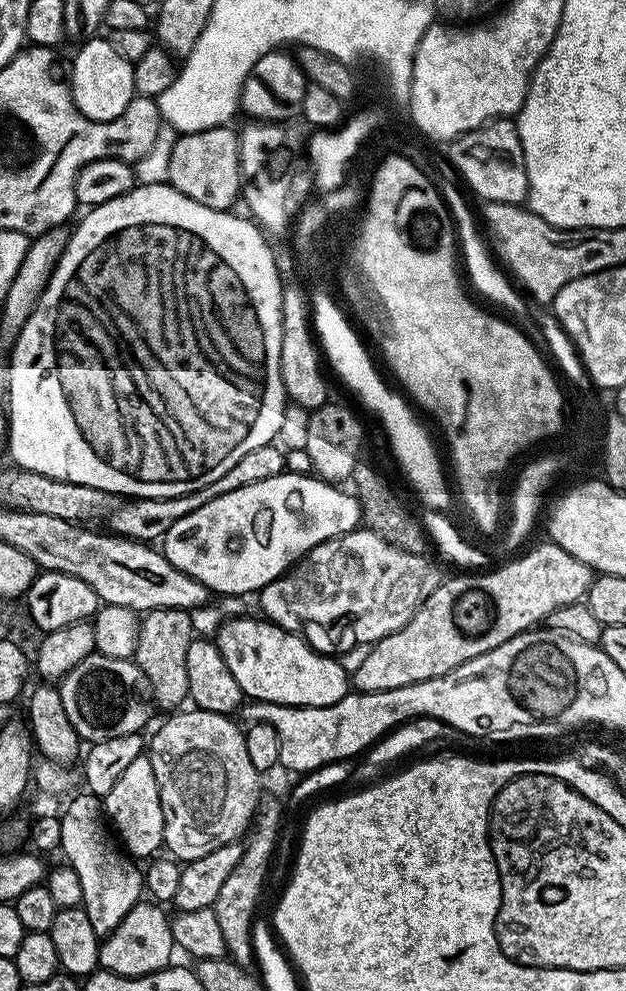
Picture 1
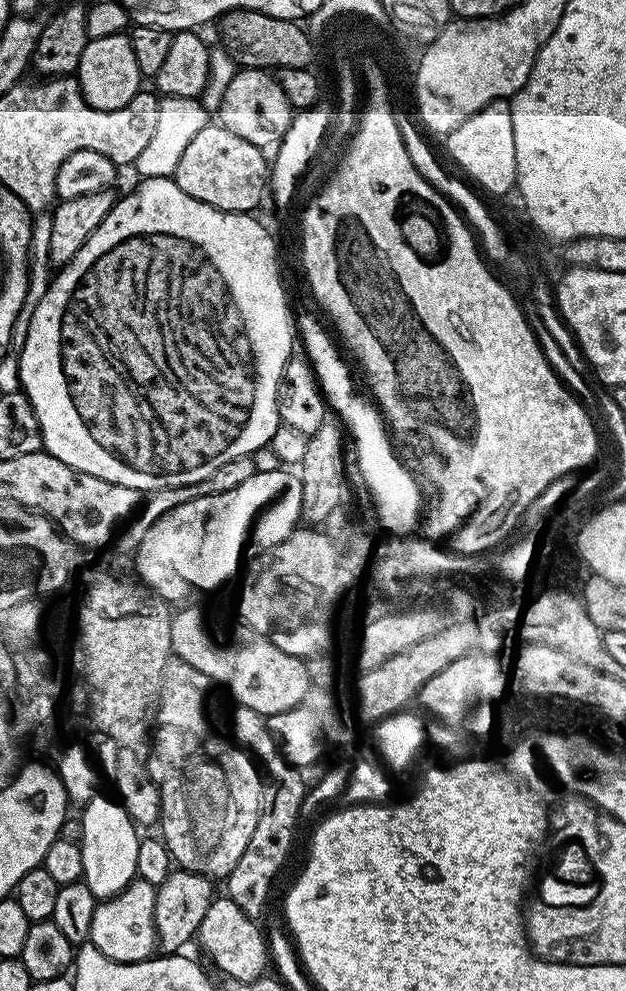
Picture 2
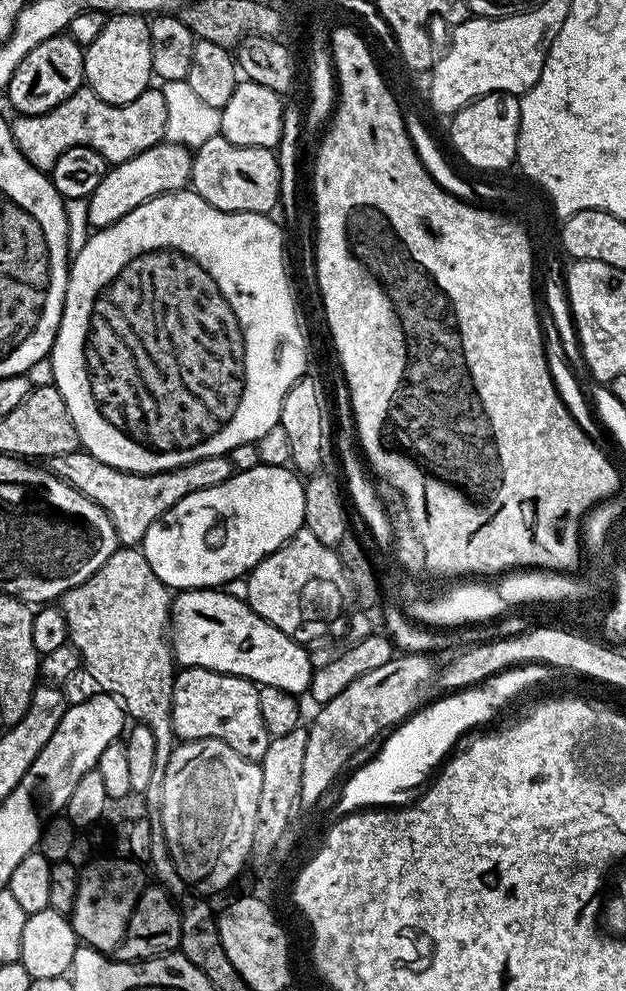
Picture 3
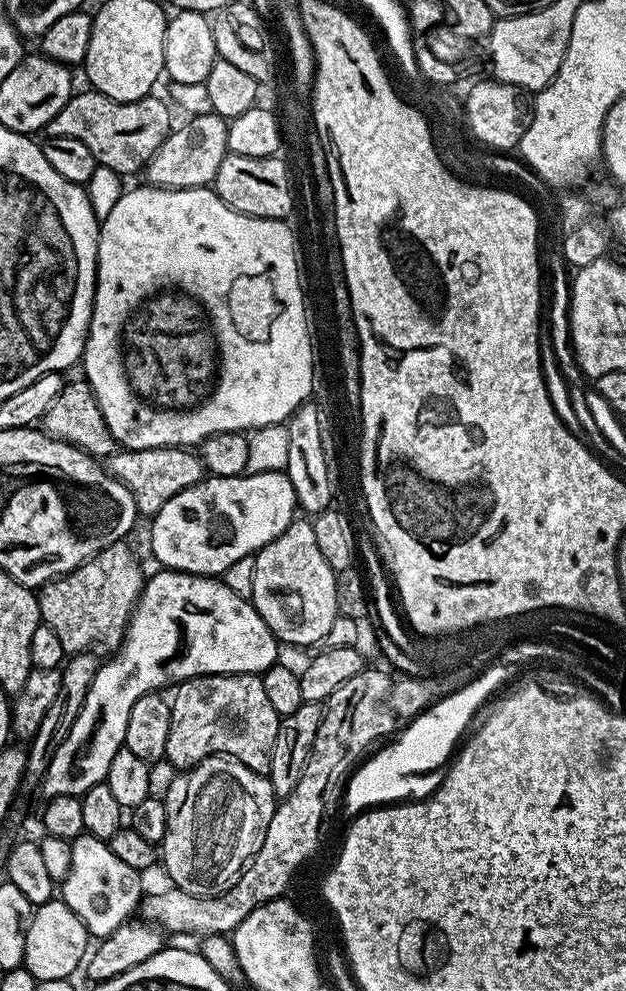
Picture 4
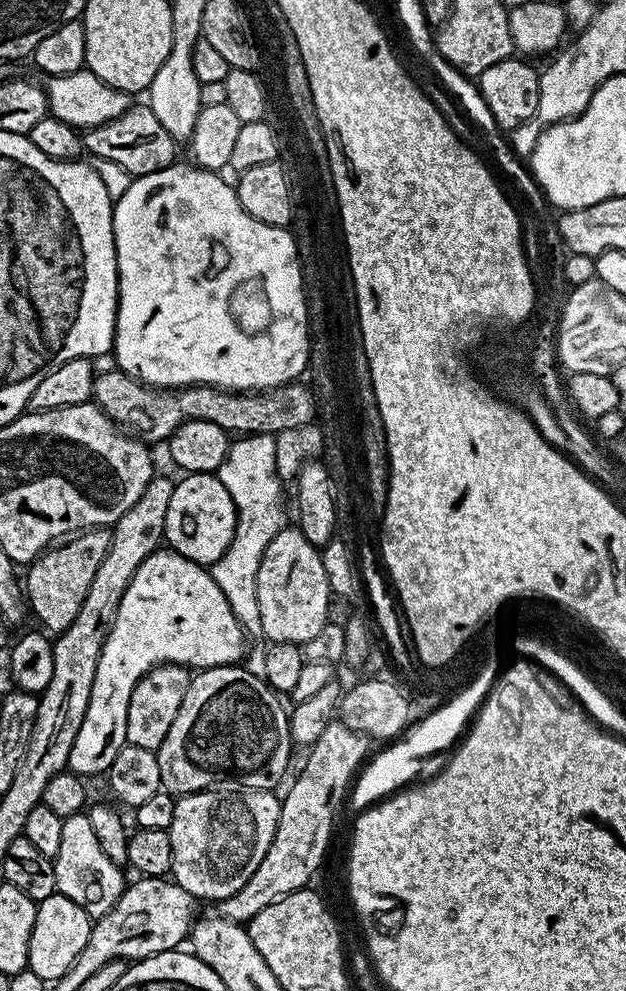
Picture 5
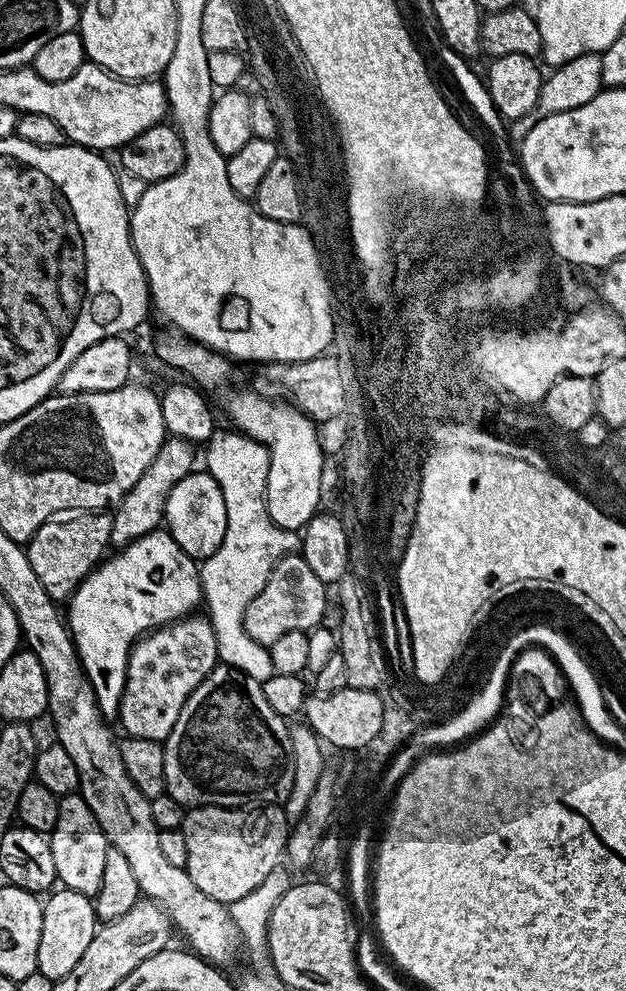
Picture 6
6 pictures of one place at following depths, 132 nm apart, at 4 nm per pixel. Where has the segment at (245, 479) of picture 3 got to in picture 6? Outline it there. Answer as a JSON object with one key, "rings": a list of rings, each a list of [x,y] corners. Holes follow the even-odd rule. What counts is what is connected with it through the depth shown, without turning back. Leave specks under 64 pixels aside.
{"rings":[[[193,470],[178,482],[178,486],[174,486],[174,490],[170,490],[164,524],[174,542],[178,542],[178,546],[182,546],[182,550],[197,562],[203,562],[218,550],[218,546],[222,546],[222,538],[226,534],[226,502],[222,502],[222,490],[209,472]]]}

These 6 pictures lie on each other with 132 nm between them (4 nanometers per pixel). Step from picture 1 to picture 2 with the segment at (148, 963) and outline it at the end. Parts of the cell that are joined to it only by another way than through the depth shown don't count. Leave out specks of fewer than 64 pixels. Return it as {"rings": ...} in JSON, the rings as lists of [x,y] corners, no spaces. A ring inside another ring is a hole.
{"rings":[[[139,878],[132,879],[116,896],[97,903],[94,916],[90,918],[88,940],[114,962],[133,964],[149,959],[158,948],[153,918],[155,901],[156,885]]]}

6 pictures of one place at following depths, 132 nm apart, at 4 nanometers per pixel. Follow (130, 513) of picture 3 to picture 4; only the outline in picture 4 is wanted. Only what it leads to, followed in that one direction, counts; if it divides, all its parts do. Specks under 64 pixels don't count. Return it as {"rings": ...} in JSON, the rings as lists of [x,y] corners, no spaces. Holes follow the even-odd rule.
{"rings":[[[191,447],[151,448],[150,450],[117,450],[107,457],[107,471],[134,494],[137,513],[154,518],[174,494],[205,479],[206,469],[200,456]]]}

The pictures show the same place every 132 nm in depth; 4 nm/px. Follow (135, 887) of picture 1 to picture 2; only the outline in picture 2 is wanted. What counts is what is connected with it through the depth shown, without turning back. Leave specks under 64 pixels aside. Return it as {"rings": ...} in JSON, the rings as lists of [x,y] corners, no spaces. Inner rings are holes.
{"rings":[[[98,794],[81,809],[78,843],[82,854],[82,880],[98,900],[116,896],[137,877],[138,846],[142,839],[137,825],[119,801],[110,798]]]}

